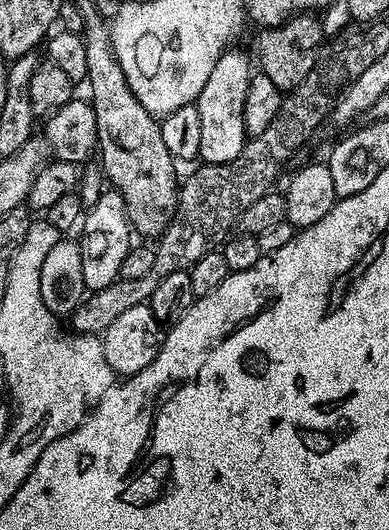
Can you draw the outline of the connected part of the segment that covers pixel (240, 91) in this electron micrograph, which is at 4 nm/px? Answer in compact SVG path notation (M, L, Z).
M236 47L229 48L214 63L214 71L210 71L210 79L206 79L206 87L198 95L199 121L199 160L205 165L214 163L230 163L230 159L238 159L242 155L242 147L249 135L244 126L242 111L246 111L246 91L250 91L250 79L254 72L253 62Z

